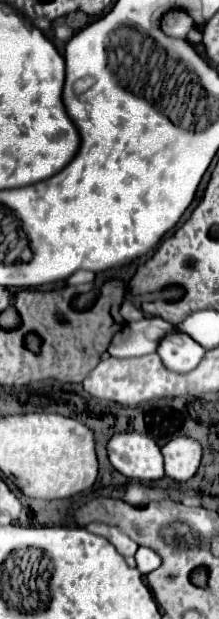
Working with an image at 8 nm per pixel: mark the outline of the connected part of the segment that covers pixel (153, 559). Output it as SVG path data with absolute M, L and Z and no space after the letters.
M139 547L139 549L137 549L137 553L135 553L135 561L137 561L137 567L139 567L139 571L141 571L143 575L151 573L153 569L157 569L157 567L161 565L159 555L157 555L155 551L147 549L147 547Z

